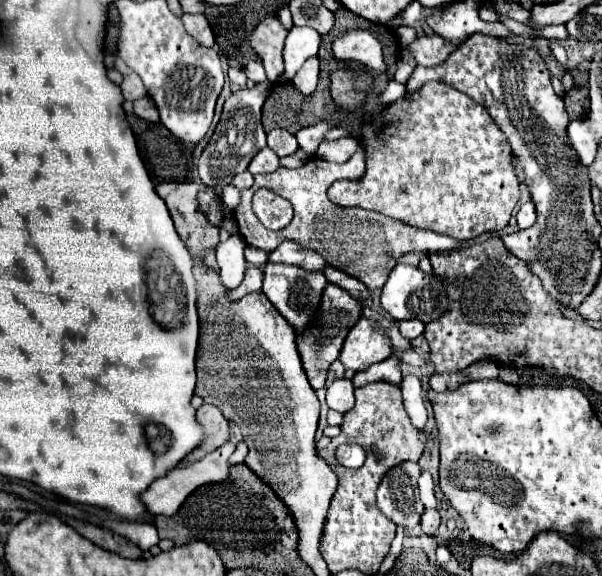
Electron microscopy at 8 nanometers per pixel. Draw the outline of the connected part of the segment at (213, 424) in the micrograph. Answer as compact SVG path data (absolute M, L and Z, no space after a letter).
M203 404L199 410L197 410L197 420L205 426L205 432L207 432L207 438L205 442L195 450L191 452L179 466L189 466L197 460L201 460L205 454L217 450L217 446L225 444L229 440L229 420L221 414L221 410L217 406L211 406L211 404Z

